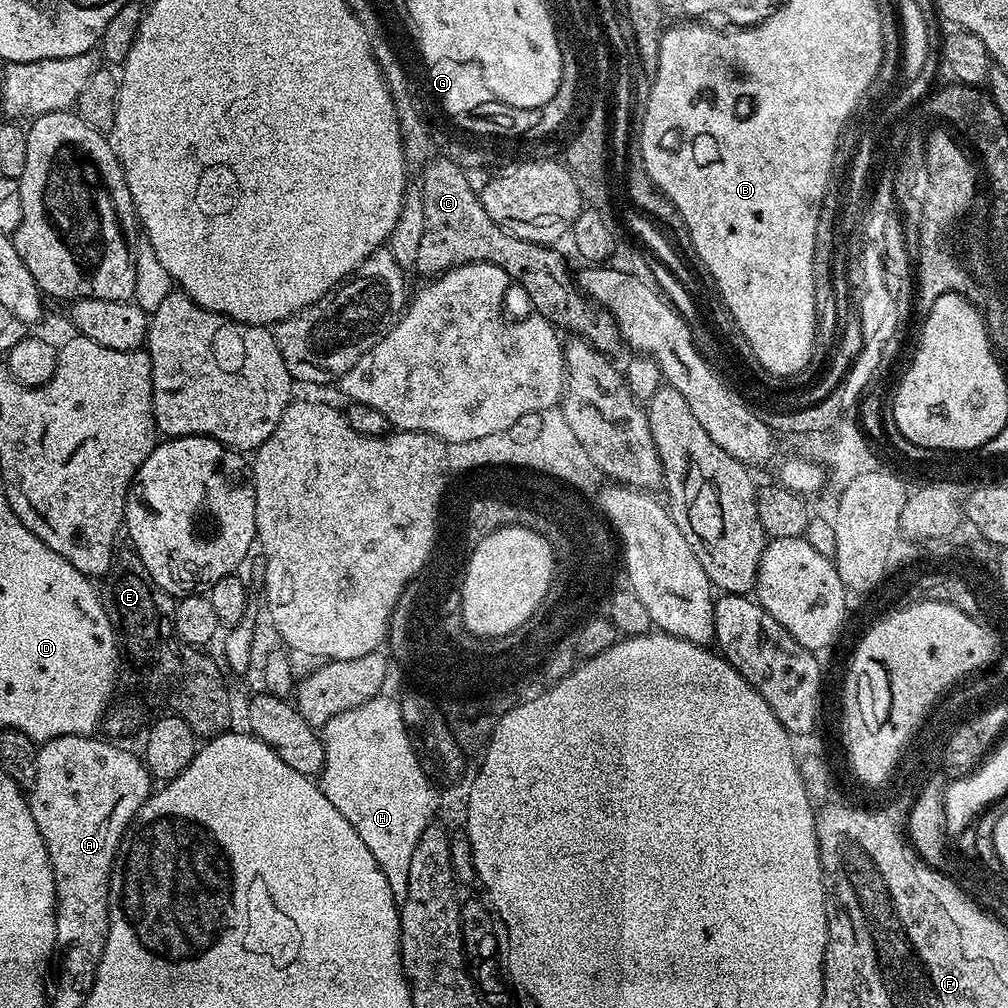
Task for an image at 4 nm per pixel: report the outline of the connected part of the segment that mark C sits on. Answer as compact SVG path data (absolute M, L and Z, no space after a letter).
M435 163L428 168L425 212L427 223L422 230L422 242L418 242L415 266L415 271L421 272L424 278L438 277L463 264L493 264L506 270L509 281L528 295L529 302L536 307L533 309L539 315L561 329L569 328L572 334L587 340L603 356L615 357L615 352L622 348L616 320L605 308L594 306L593 301L581 295L573 269L568 269L559 247L535 244L505 225L494 222L479 199L472 197L464 177L452 164Z

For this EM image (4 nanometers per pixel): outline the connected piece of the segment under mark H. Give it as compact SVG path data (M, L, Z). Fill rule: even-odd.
M391 695L373 696L350 710L342 710L342 714L334 714L330 722L322 725L322 739L324 770L318 777L320 787L374 854L382 874L386 874L386 882L390 882L392 897L404 896L404 880L408 880L410 874L414 848L428 825L433 823L431 812L435 799L422 775L420 763L413 757L414 750L410 750L401 701Z

